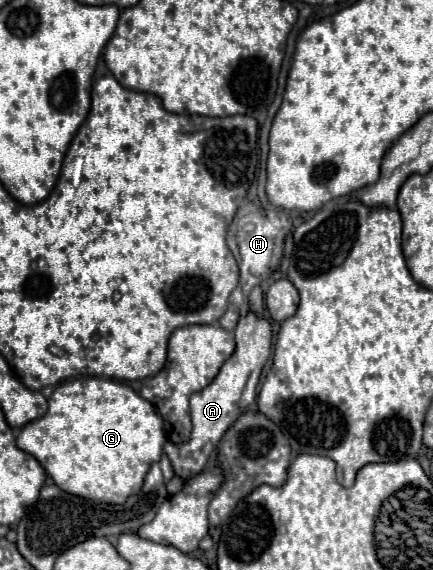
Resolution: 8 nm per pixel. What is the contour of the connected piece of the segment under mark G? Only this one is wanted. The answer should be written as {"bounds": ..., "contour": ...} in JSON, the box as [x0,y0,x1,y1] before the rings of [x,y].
{"bounds":[16,376,166,504],"contour":[[[92,376],[58,384],[48,398],[48,412],[40,420],[26,424],[16,442],[20,450],[32,454],[44,466],[64,492],[102,504],[124,504],[128,496],[140,492],[150,466],[160,460],[166,434],[162,416],[148,400],[122,382]]]}

